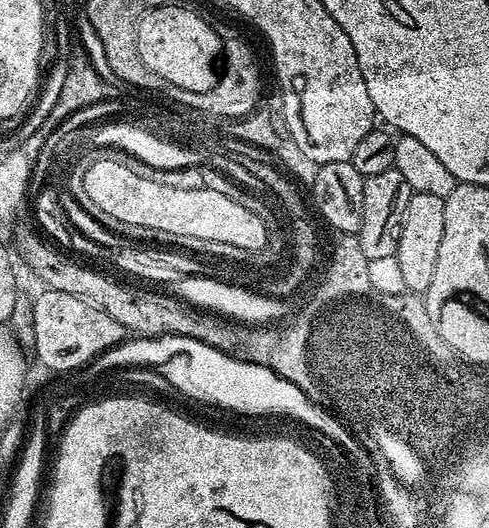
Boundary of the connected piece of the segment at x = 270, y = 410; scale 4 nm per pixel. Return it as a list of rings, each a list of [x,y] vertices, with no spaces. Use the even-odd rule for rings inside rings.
[[[163,336],[159,339],[140,337],[128,339],[109,349],[99,358],[101,370],[120,367],[125,362],[148,361],[150,351],[162,362],[162,377],[169,381],[180,393],[193,397],[196,401],[205,401],[208,405],[217,405],[220,409],[233,409],[236,413],[261,413],[264,417],[293,417],[320,433],[325,433],[332,441],[337,441],[350,458],[355,461],[374,461],[366,450],[360,449],[352,433],[332,413],[327,413],[313,398],[304,394],[294,383],[276,374],[266,366],[240,362],[206,343],[192,338]]]

